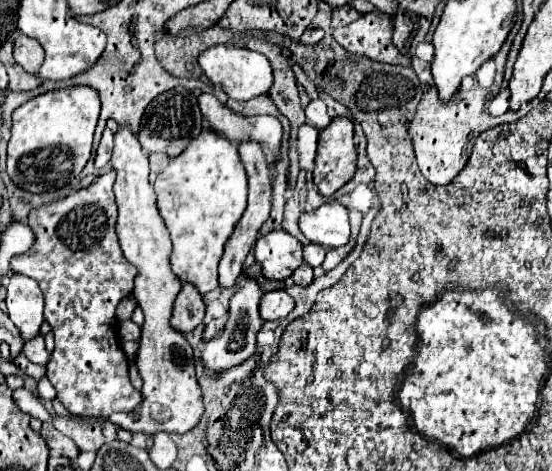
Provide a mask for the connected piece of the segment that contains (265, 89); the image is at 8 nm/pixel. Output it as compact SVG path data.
M215 45L199 55L199 65L213 85L219 85L231 99L249 101L269 93L273 85L273 69L265 55L235 45Z

